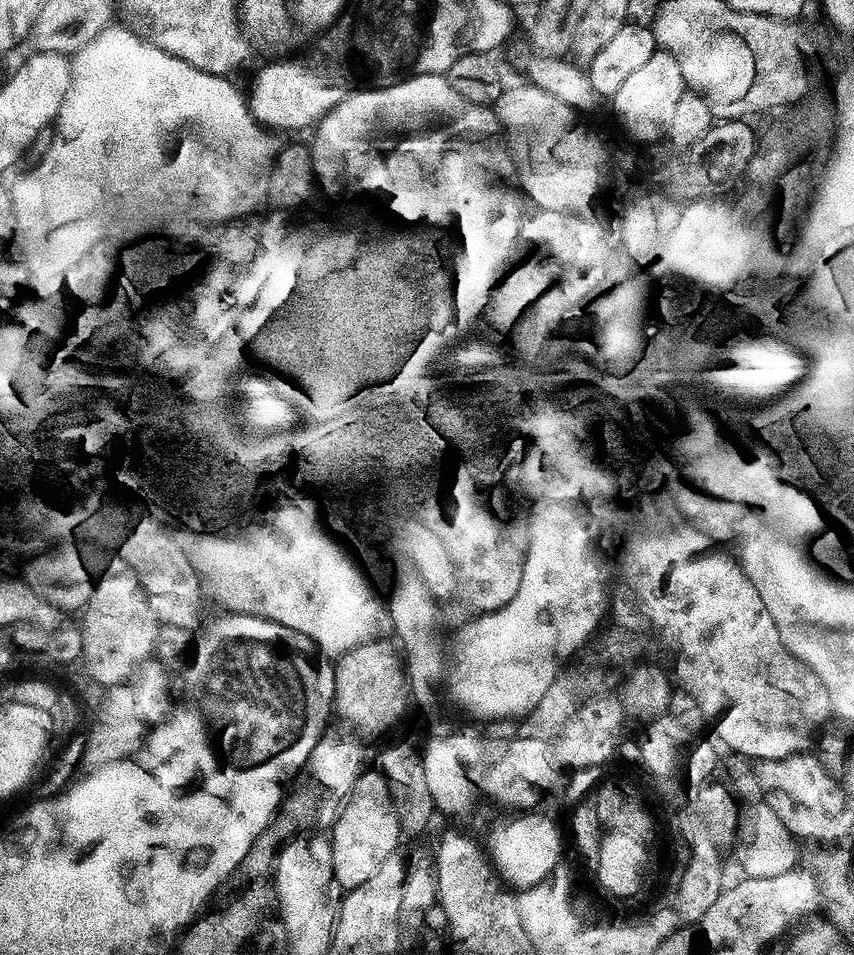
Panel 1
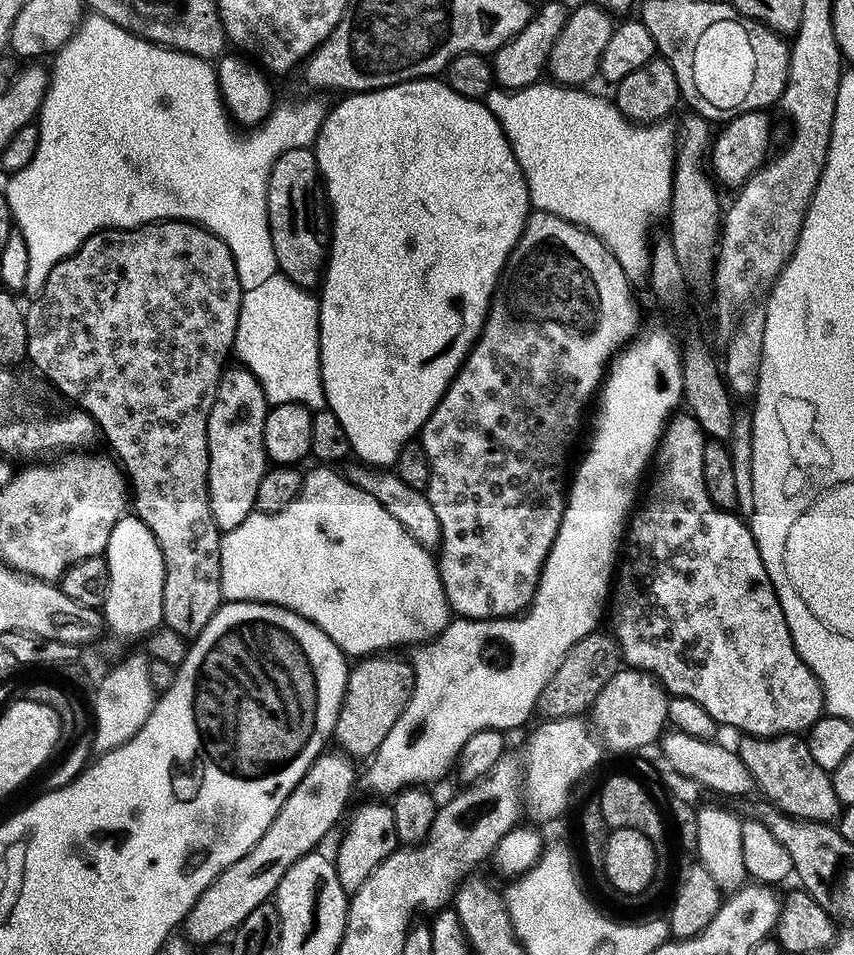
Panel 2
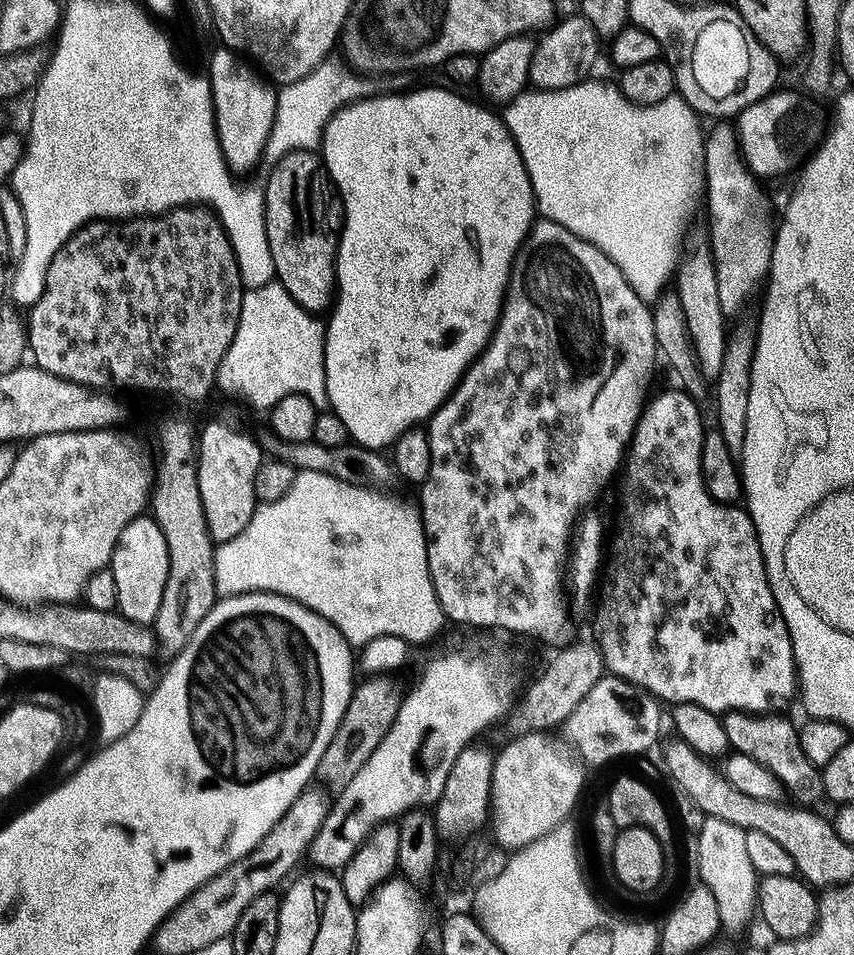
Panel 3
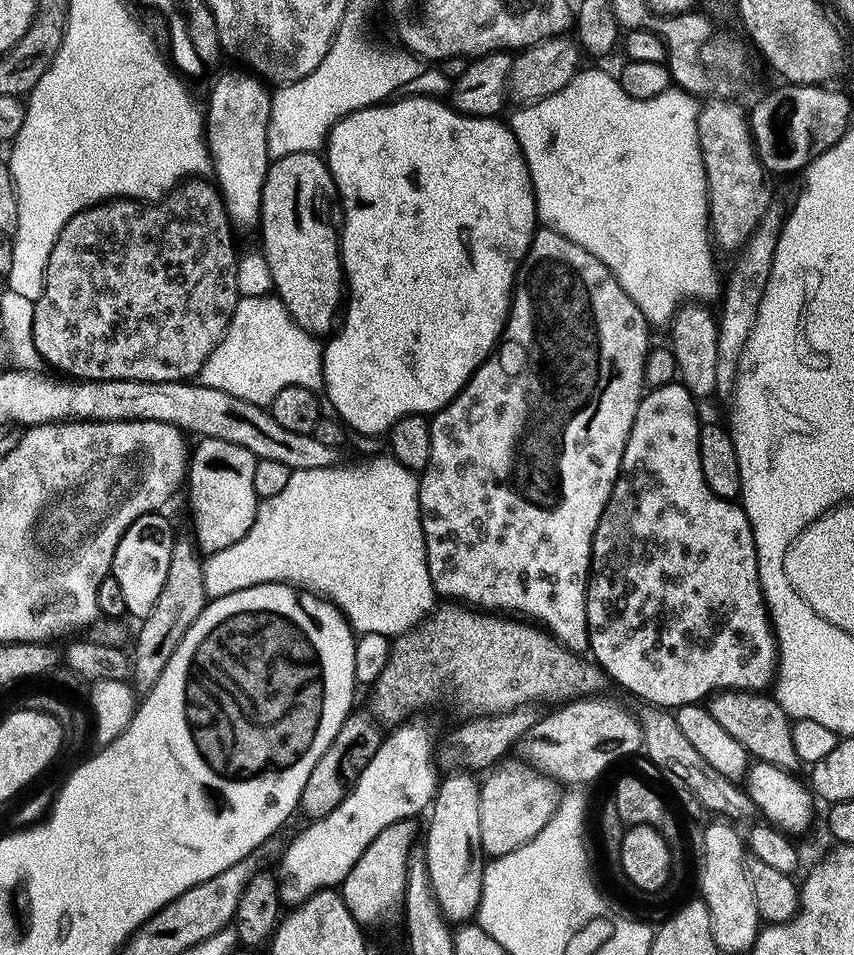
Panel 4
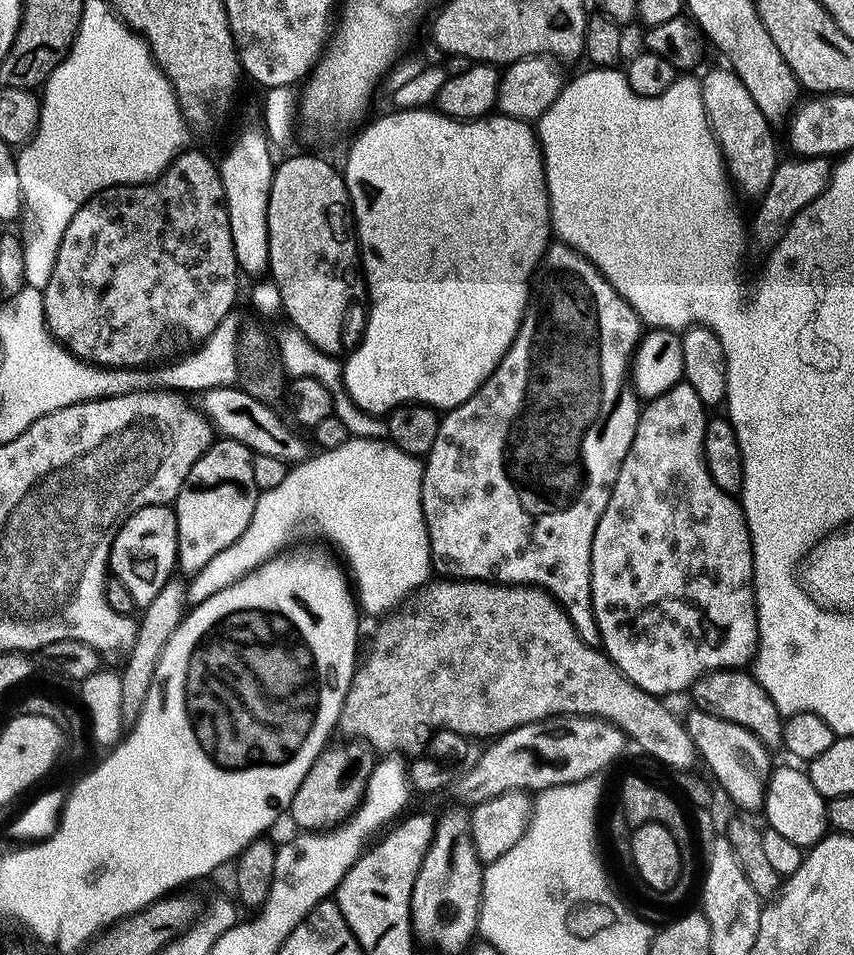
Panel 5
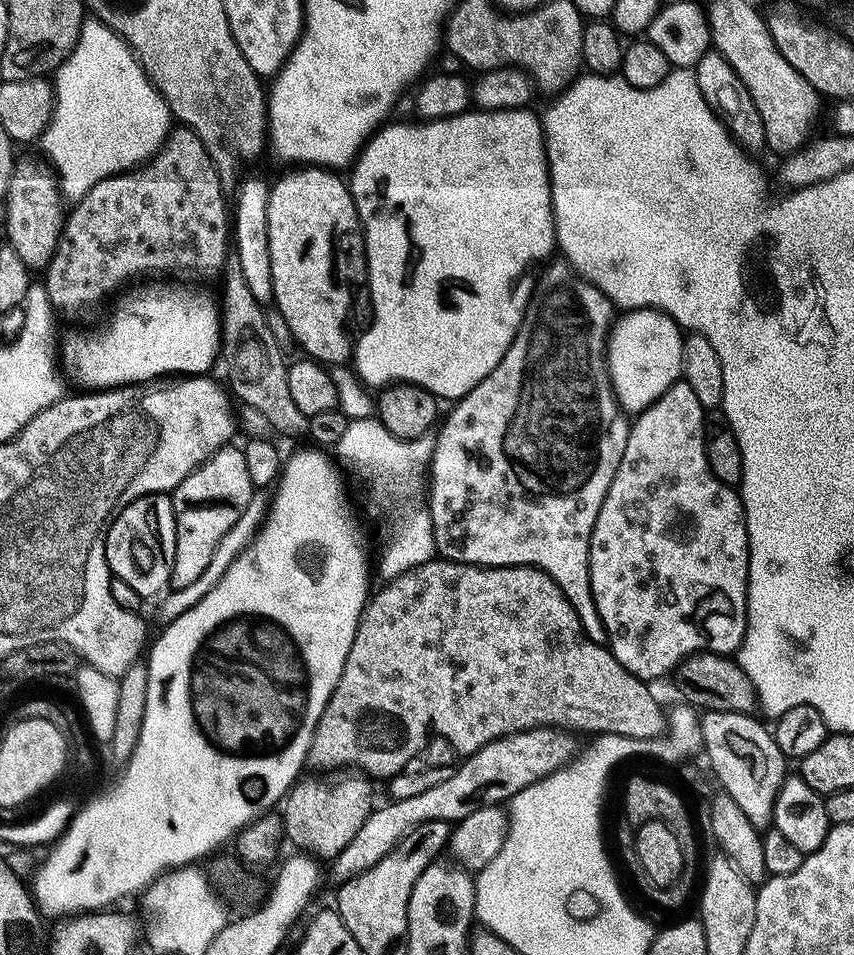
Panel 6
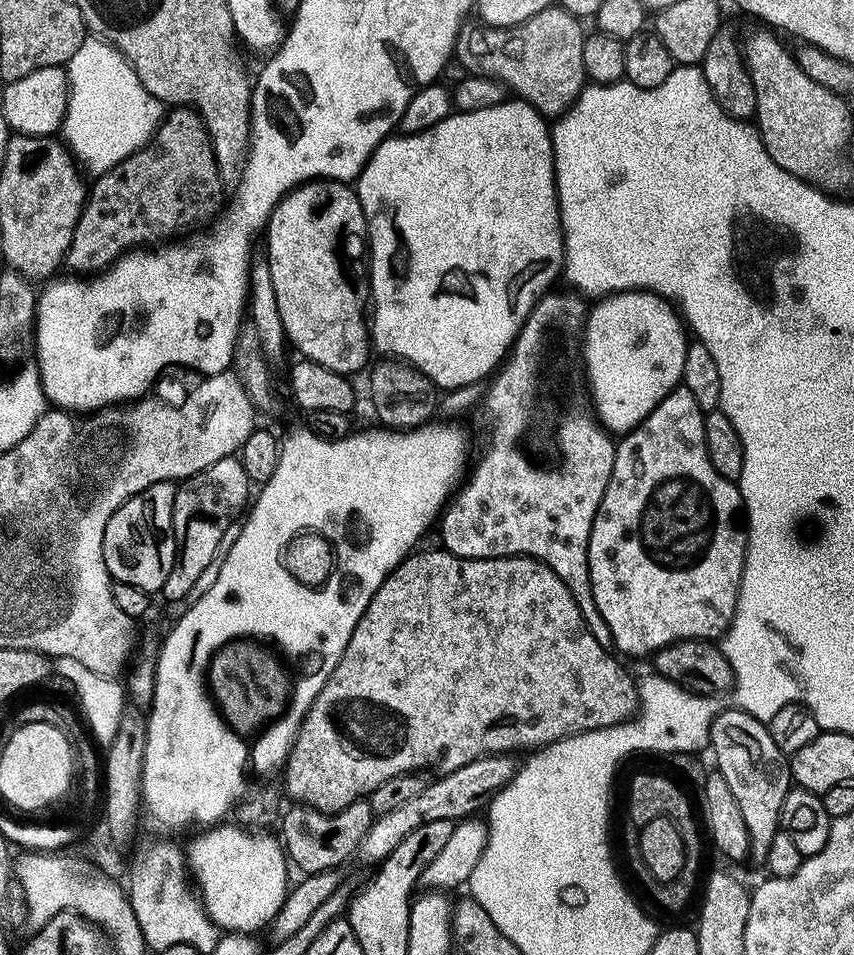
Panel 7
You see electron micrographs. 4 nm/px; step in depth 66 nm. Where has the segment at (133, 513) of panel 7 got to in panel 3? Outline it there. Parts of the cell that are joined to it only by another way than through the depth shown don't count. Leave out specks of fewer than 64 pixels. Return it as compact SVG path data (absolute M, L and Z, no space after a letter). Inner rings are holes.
M141 514L124 527L112 551L110 567L118 586L116 606L120 615L135 624L151 625L158 614L158 606L162 606L162 590L166 590L168 577L166 538L162 538L162 530L151 515Z

